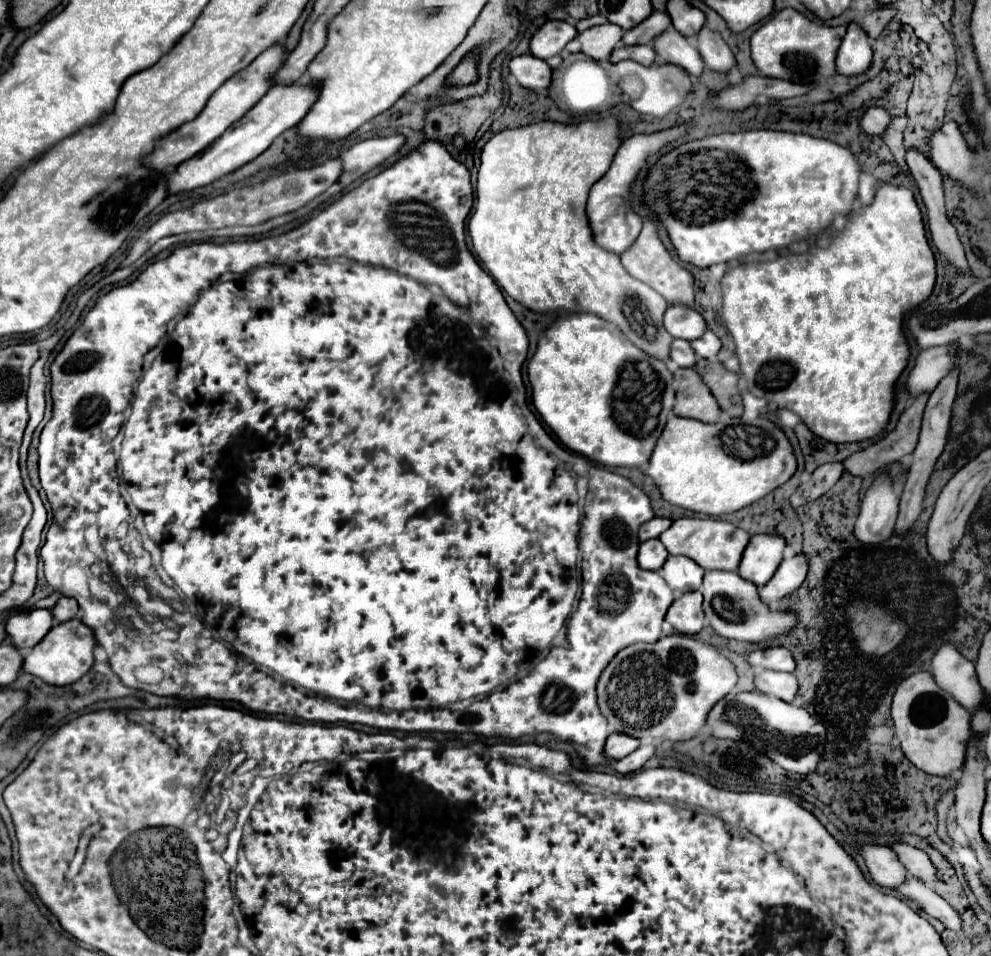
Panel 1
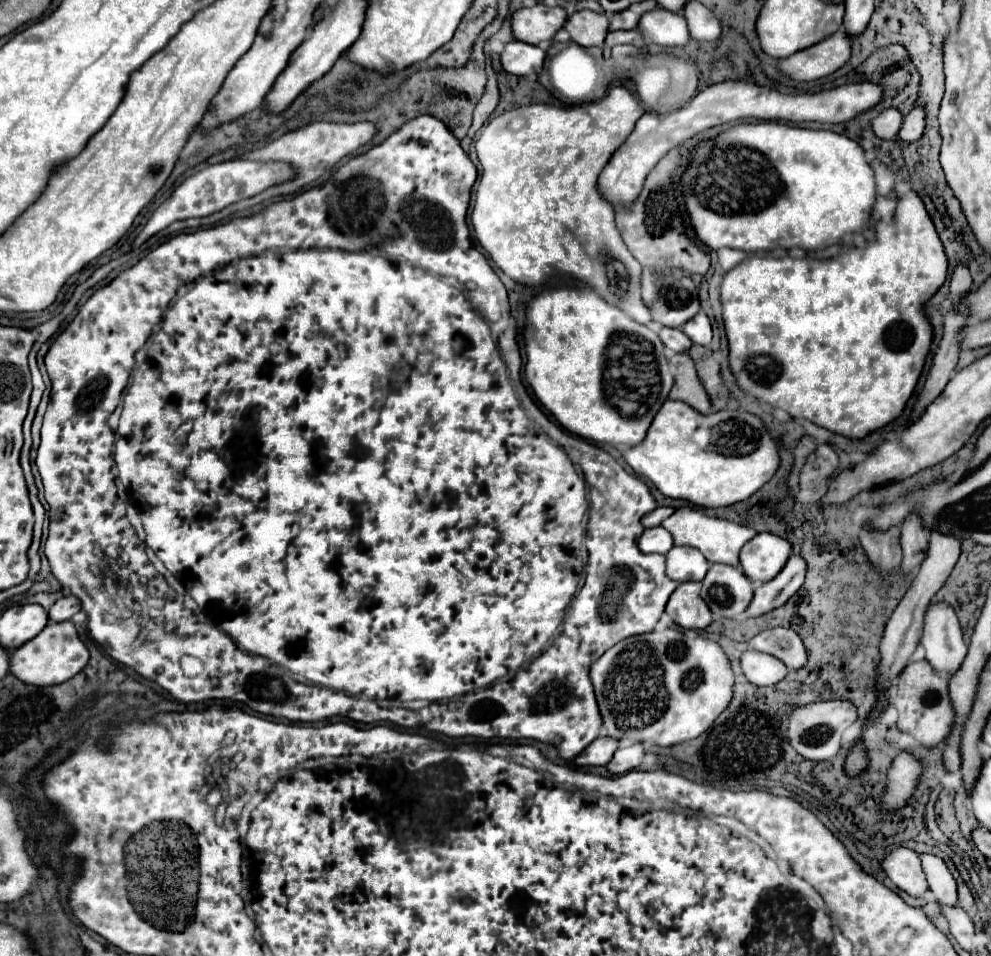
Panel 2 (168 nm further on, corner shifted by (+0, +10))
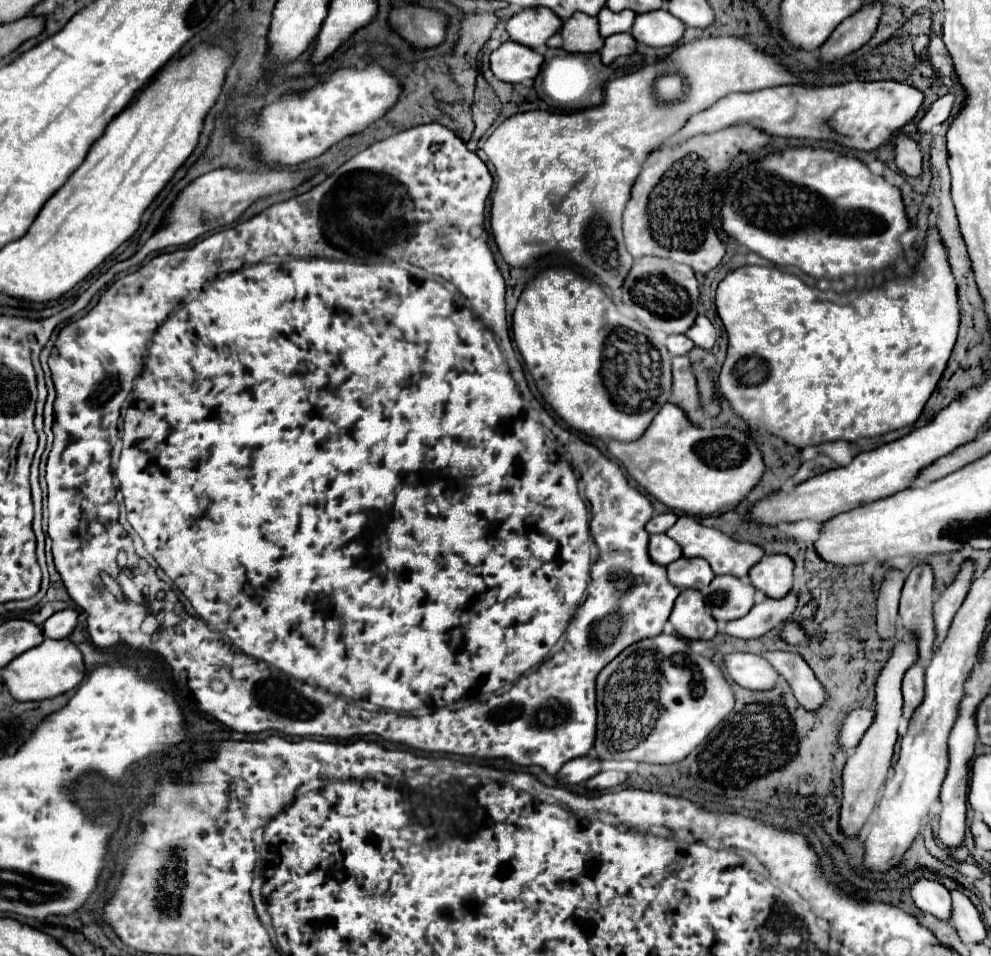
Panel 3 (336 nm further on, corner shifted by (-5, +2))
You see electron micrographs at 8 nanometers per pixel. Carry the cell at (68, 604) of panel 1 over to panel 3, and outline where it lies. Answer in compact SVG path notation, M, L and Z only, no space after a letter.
M62 610L62 612L56 612L54 616L50 616L42 628L44 628L46 636L60 640L60 638L68 638L72 634L72 630L76 628L76 622L78 622L78 610Z

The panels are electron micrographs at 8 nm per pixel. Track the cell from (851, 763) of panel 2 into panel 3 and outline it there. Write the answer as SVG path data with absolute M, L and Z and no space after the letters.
M912 634L906 636L906 642L898 642L892 652L890 658L886 660L884 668L880 670L880 676L876 680L876 716L874 722L870 726L870 730L866 730L866 734L862 736L862 742L858 744L856 752L848 758L844 772L842 772L842 782L844 782L844 800L842 800L842 810L840 810L840 828L844 830L846 836L854 836L860 832L860 828L866 824L872 808L876 806L876 798L880 792L880 786L886 778L886 772L890 768L890 760L892 760L892 752L894 752L894 744L898 738L898 722L902 716L902 676L904 672L918 662L918 638L914 638Z

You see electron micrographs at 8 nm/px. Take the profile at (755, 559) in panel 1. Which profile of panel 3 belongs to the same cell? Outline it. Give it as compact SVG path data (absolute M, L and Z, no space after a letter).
M770 554L752 566L748 576L752 586L768 598L782 598L792 588L792 568L794 560L790 556Z

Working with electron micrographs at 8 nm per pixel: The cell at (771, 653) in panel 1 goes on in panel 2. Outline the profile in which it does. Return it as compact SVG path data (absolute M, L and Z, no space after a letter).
M789 628L763 630L749 640L749 648L779 658L789 670L799 670L799 664L807 664L807 654L801 638Z

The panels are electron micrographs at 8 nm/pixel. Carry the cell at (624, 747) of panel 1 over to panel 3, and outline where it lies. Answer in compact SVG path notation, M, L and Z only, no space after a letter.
M582 756L582 758L574 758L570 762L566 762L560 772L558 772L558 780L564 784L580 784L590 780L594 774L598 774L600 768L600 760L594 756Z

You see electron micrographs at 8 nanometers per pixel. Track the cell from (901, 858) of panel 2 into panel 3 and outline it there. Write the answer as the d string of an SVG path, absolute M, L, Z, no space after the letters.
M924 876L918 878L910 886L910 896L922 912L932 914L940 920L950 920L950 894L938 880Z

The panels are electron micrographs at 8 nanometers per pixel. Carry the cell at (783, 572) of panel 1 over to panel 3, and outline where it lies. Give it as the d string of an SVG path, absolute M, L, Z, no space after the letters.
M794 592L786 594L780 600L764 598L744 618L728 622L726 628L724 628L724 632L730 634L730 636L736 636L736 638L744 638L744 640L748 640L748 638L760 638L768 630L776 628L786 618L790 618L792 612L796 610L796 604L798 604L798 598L794 596Z

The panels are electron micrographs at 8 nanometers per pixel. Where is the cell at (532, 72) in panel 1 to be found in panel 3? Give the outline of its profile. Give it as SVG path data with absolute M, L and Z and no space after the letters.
M504 42L490 56L490 68L496 78L510 84L530 84L544 62L544 56L518 42Z

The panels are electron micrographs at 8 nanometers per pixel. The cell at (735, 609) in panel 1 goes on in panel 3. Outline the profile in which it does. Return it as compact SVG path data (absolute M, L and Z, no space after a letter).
M714 576L706 594L706 608L718 622L746 616L754 606L756 588L734 576Z

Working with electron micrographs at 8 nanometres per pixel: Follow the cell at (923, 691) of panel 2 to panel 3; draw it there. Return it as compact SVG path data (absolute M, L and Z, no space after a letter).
M916 662L912 668L908 668L902 682L902 694L904 694L904 718L910 720L910 716L922 704L922 698L924 698L924 666L922 664Z

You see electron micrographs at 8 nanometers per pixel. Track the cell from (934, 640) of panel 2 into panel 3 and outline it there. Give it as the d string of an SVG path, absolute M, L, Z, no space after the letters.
M964 562L964 568L958 572L956 580L946 588L946 592L940 596L940 600L934 604L932 608L932 616L934 616L934 626L936 626L936 640L934 640L934 650L938 648L938 644L944 642L950 622L954 618L954 614L960 610L966 594L968 594L968 586L972 582L974 570L972 570L972 562Z

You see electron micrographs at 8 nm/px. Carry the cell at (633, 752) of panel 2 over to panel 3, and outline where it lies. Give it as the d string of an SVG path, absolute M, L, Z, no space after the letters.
M608 770L608 772L600 772L594 778L590 778L586 782L588 790L608 790L608 788L616 788L620 784L624 784L628 778L628 772L620 772L620 770Z

